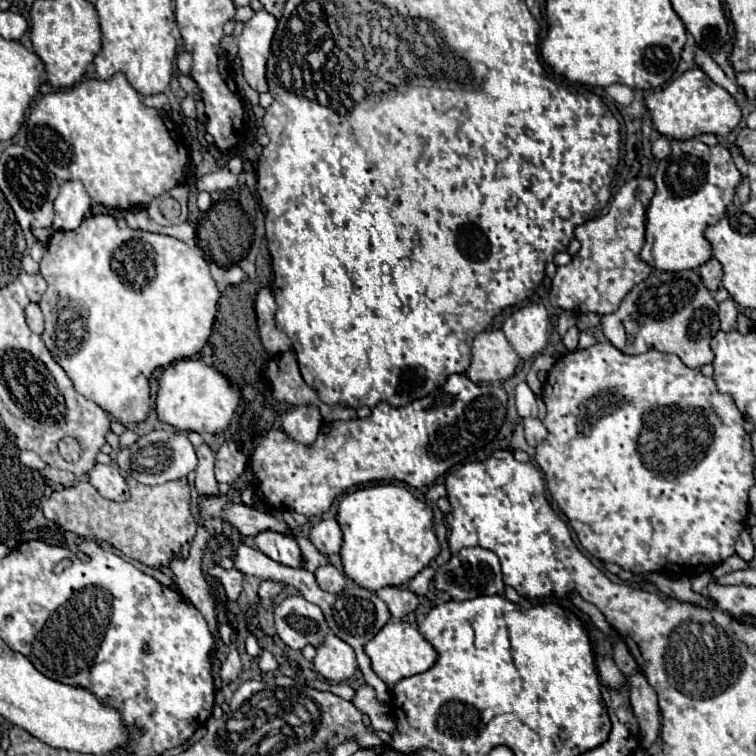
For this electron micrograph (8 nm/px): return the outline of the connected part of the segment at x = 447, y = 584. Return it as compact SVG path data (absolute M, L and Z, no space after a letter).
M468 547L450 557L450 561L438 567L434 575L434 587L452 599L474 599L480 595L504 595L502 571L496 553L482 547Z

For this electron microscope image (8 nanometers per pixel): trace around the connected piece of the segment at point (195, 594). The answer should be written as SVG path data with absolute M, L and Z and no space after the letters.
M198 527L198 533L196 533L196 539L194 539L194 545L190 549L190 555L188 559L172 559L172 563L168 563L170 571L174 573L176 577L176 585L180 589L180 593L204 615L204 619L208 621L208 627L216 639L216 645L218 645L218 623L216 623L216 603L214 603L214 597L210 595L210 589L208 589L208 583L202 575L202 555L204 555L204 549L208 545L208 533L204 527Z

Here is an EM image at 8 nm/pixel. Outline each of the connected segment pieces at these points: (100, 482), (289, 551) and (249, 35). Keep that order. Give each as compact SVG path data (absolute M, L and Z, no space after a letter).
M94 465L88 477L90 477L90 483L96 487L96 491L102 497L112 499L116 503L122 503L124 499L128 499L128 485L126 485L126 479L120 475L118 467Z
M260 531L254 537L254 543L264 555L268 555L270 559L274 559L282 565L300 567L300 563L302 563L298 543L290 535L284 535L278 531Z
M260 9L260 11L254 11L252 19L244 23L242 35L238 37L238 57L242 63L244 79L258 93L268 91L266 59L270 55L274 29L276 29L276 17Z

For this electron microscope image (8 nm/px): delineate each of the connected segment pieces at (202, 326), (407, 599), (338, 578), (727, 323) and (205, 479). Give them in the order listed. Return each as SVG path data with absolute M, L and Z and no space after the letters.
M94 215L90 219L84 219L84 223L74 229L74 231L56 231L48 243L48 249L40 261L40 273L48 283L46 293L40 299L40 309L44 313L46 319L46 331L42 335L46 347L50 349L52 357L56 359L56 363L66 371L66 375L72 379L76 391L88 399L92 399L96 405L100 405L106 413L114 415L122 425L128 423L138 423L144 421L148 415L148 407L150 407L150 389L148 389L148 377L152 375L152 371L156 367L166 367L172 361L178 359L188 359L188 357L196 357L200 353L200 349L206 345L210 331L212 331L212 323L216 317L216 305L218 305L218 289L216 283L210 275L208 263L204 261L202 253L196 251L194 247L188 247L184 241L178 241L174 237L168 235L160 235L160 233L150 233L150 231L142 231L142 229L130 229L128 225L120 225L114 217L110 215Z
M382 587L378 591L378 597L388 605L394 619L402 619L408 613L416 611L418 607L418 595L404 589L404 587Z
M330 563L328 565L322 565L314 571L314 577L316 577L316 583L328 591L328 593L340 593L344 587L346 587L346 577L344 573L340 573L336 567L332 567Z
M726 299L726 301L722 301L718 307L720 307L720 311L718 311L720 327L722 327L724 331L732 331L732 329L736 329L736 317L738 317L736 303L734 303L732 299Z
M202 443L196 447L198 467L196 467L196 489L202 495L216 495L218 493L218 481L214 479L214 451Z

